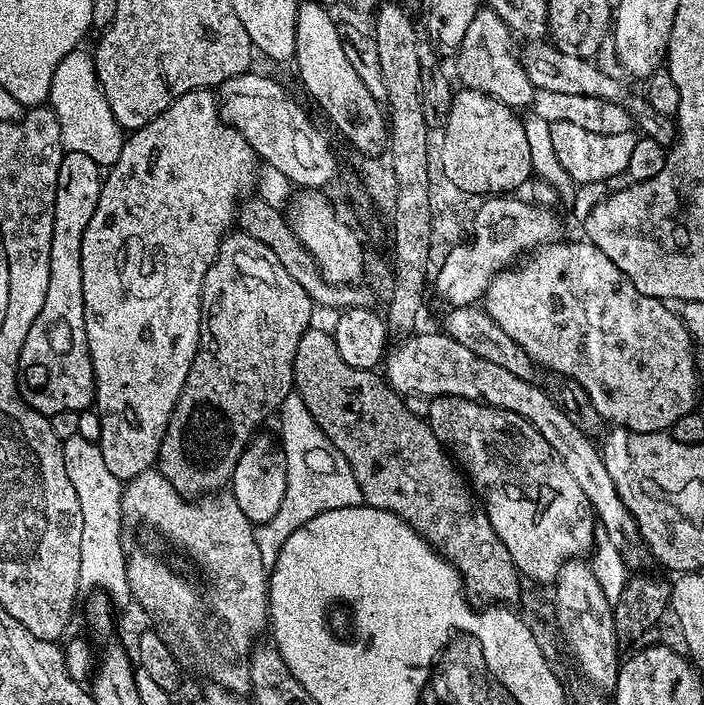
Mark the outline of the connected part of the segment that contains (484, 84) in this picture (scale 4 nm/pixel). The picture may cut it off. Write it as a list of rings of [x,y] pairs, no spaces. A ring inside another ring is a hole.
[[[481,7],[479,12],[474,14],[474,22],[466,26],[466,34],[460,43],[460,51],[454,57],[456,63],[455,79],[463,87],[481,92],[487,96],[494,97],[513,110],[527,109],[536,96],[536,88],[530,82],[530,78],[524,69],[523,59],[512,49],[514,34],[498,18],[498,14],[490,7]]]

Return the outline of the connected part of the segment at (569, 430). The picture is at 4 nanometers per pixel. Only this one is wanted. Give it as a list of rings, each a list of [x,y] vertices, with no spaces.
[[[443,330],[437,332],[417,331],[415,334],[401,339],[396,349],[387,353],[382,364],[382,375],[385,381],[395,392],[405,398],[411,396],[424,396],[423,398],[435,398],[438,396],[458,396],[467,400],[478,400],[482,404],[489,404],[492,408],[510,410],[538,430],[546,442],[554,450],[554,454],[570,470],[570,475],[578,482],[582,494],[592,503],[592,510],[596,514],[599,527],[608,531],[608,540],[620,551],[620,556],[632,567],[632,570],[640,570],[644,559],[649,559],[648,545],[640,537],[638,526],[626,510],[622,498],[618,496],[618,490],[614,490],[614,481],[606,470],[606,464],[598,447],[597,441],[587,436],[558,406],[548,397],[539,383],[523,380],[515,374],[510,374],[503,366],[495,362],[486,362],[486,358],[478,358],[474,350],[466,350],[462,342],[454,342],[448,333]]]

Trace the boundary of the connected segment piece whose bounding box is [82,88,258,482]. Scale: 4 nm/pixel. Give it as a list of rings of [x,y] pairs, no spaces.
[[[195,88],[182,94],[182,98],[162,110],[162,114],[158,114],[146,126],[135,129],[125,139],[122,154],[118,154],[118,162],[114,162],[103,177],[98,206],[94,206],[90,226],[86,226],[86,234],[82,234],[82,298],[86,318],[86,342],[96,375],[94,409],[101,420],[99,445],[110,474],[114,474],[114,478],[122,482],[149,471],[157,463],[172,411],[182,394],[182,386],[186,386],[186,374],[190,374],[190,366],[200,345],[202,282],[206,278],[206,270],[210,270],[210,266],[216,261],[226,233],[237,223],[241,199],[247,197],[251,193],[248,191],[256,184],[256,164],[258,165],[258,157],[250,142],[246,142],[246,138],[242,138],[236,128],[232,128],[220,117],[217,93],[207,88]]]

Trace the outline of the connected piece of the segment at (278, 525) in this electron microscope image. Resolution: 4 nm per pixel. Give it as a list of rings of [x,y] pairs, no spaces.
[[[295,394],[288,396],[278,410],[279,416],[278,444],[285,454],[286,464],[285,497],[274,518],[255,529],[258,554],[262,554],[262,562],[268,570],[274,566],[282,546],[286,546],[286,538],[290,538],[298,526],[306,526],[310,518],[318,518],[318,514],[326,514],[326,510],[358,508],[364,504],[362,490],[358,490],[358,482],[354,482],[354,470],[350,470],[350,462],[346,462],[334,442],[326,438],[310,410],[306,410],[306,402]]]

